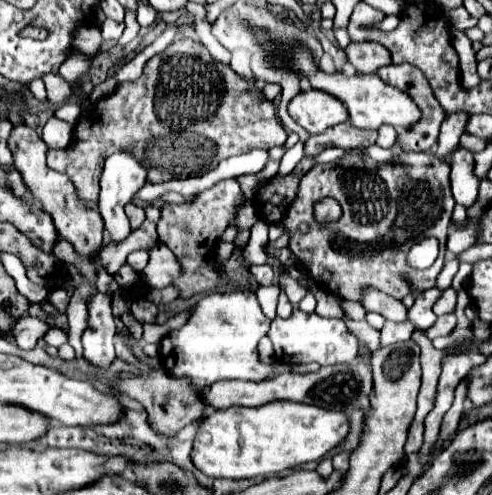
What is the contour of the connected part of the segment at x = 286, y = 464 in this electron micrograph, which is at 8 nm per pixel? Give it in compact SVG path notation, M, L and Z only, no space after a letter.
M276 401L256 409L230 407L204 417L194 439L192 461L210 477L272 477L280 471L296 469L310 461L320 461L328 451L346 441L348 431L350 421L344 413L314 405Z

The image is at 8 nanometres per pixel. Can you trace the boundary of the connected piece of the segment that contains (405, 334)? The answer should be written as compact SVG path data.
M386 321L384 327L380 329L380 343L382 343L382 347L386 347L386 345L400 343L400 341L408 341L412 337L414 329L416 327L410 321L402 321L402 323Z

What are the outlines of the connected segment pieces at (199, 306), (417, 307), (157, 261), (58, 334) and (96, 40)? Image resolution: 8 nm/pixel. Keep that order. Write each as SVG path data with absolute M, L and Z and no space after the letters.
M210 293L194 305L180 329L172 329L160 341L162 367L176 377L192 377L196 387L208 387L226 379L262 381L274 377L272 365L262 365L256 349L258 341L268 333L270 323L272 319L262 313L254 293Z
M430 289L430 291L424 291L416 297L414 305L408 309L408 319L418 327L418 329L428 329L434 325L436 321L436 315L432 311L432 305L436 303L436 299L440 297L440 289Z
M158 241L148 251L148 255L150 255L150 261L142 271L144 283L148 283L148 287L152 287L152 289L168 287L180 275L180 265L178 265L174 253L168 249L168 245Z
M51 328L44 336L44 340L47 344L59 347L67 341L67 333L61 328Z
M86 25L82 29L78 29L76 37L74 37L74 49L86 53L86 55L98 55L100 53L100 45L102 45L102 37L98 27L94 25Z

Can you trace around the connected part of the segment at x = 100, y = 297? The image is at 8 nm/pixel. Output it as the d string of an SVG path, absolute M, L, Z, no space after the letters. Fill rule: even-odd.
M98 293L88 301L88 309L88 327L82 333L84 357L96 367L110 367L114 359L116 335L116 323L112 317L112 297Z

